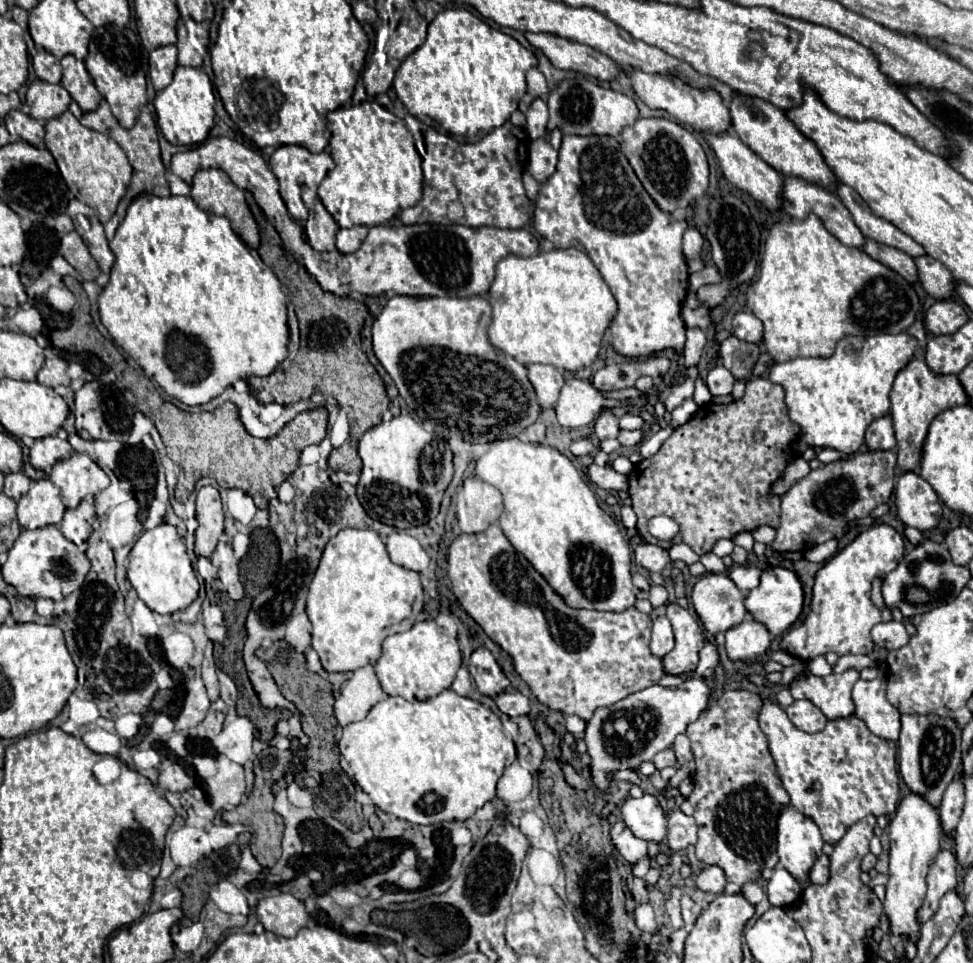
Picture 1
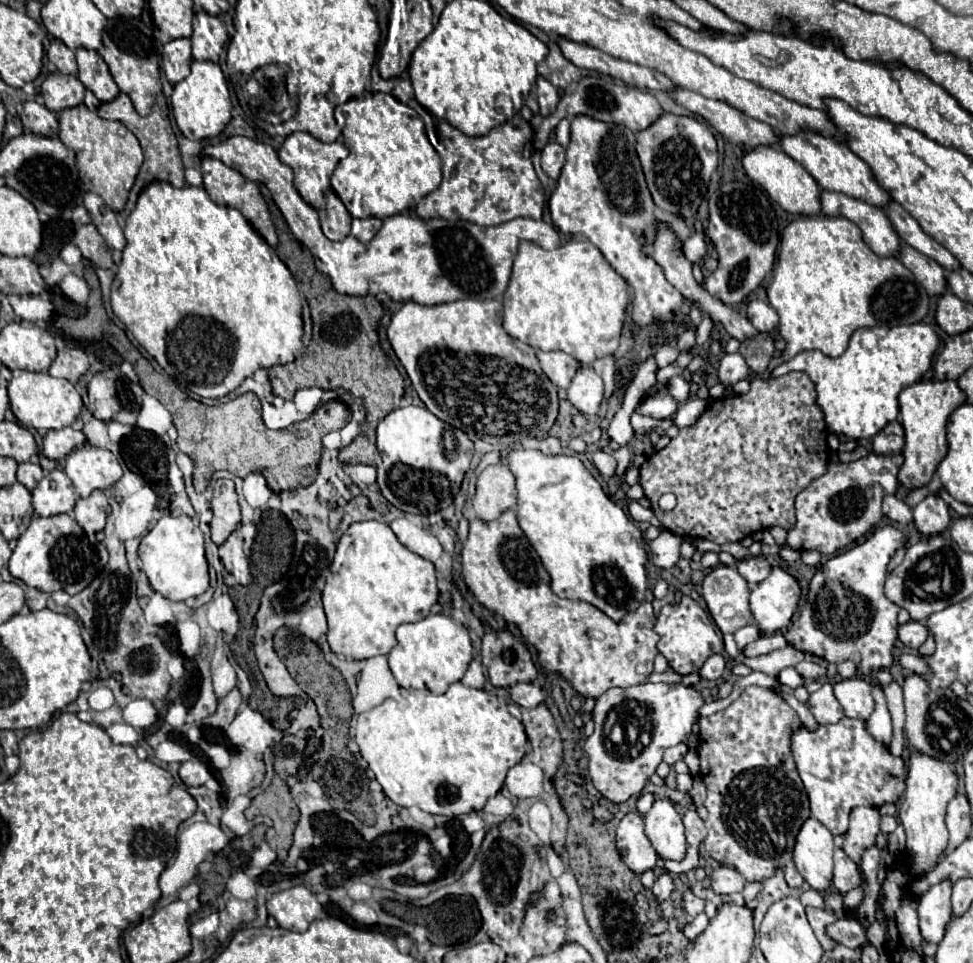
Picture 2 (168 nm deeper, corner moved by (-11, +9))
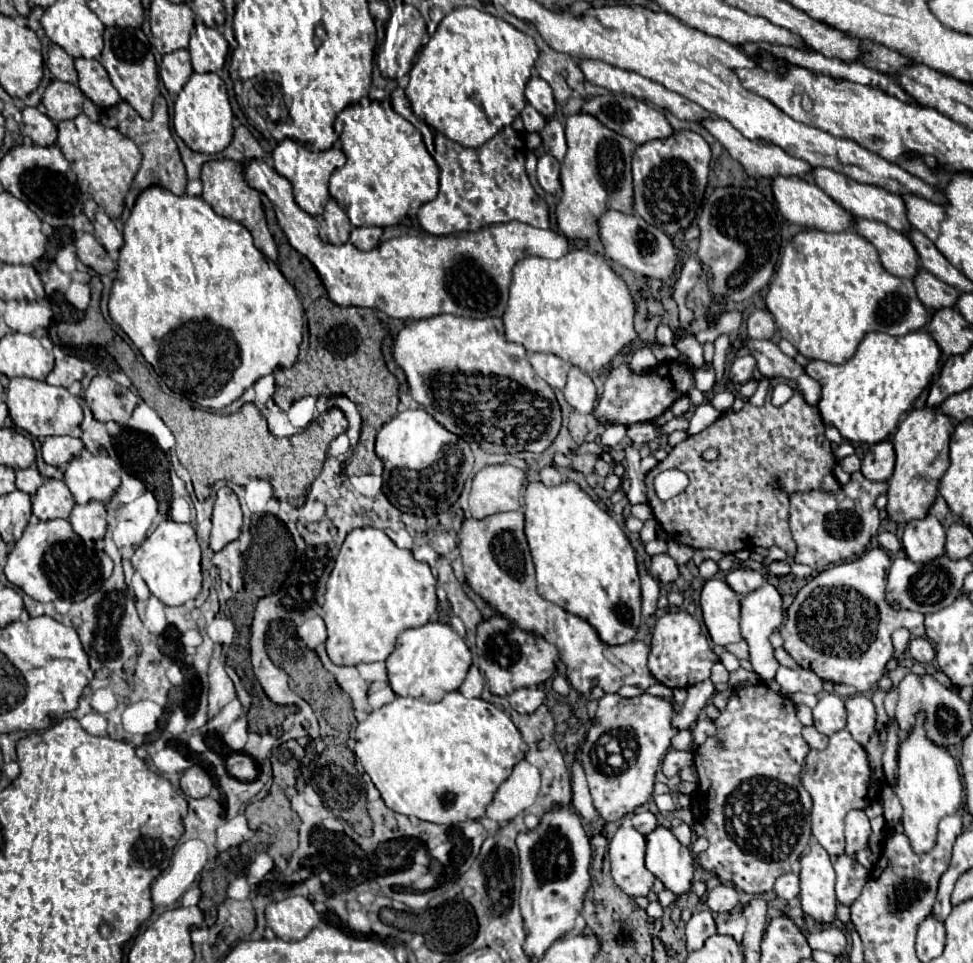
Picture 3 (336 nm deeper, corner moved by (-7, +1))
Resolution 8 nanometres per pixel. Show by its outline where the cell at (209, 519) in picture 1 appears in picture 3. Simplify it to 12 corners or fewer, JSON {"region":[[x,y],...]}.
{"region":[[229,487],[217,491],[211,549],[221,551],[241,533],[243,515]]}

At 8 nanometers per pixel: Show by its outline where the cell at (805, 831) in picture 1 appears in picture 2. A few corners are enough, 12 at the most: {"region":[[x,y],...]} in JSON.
{"region":[[817,819],[799,829],[793,863],[817,891],[833,879],[833,835]]}

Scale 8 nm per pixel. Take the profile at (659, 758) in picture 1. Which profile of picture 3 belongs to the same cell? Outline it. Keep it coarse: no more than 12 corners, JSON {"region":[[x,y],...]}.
{"region":[[671,751],[665,755],[661,771],[665,777],[677,775],[693,763],[693,753]]}

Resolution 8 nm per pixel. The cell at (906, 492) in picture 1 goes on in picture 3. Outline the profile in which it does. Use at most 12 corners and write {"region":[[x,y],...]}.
{"region":[[927,515],[909,521],[903,549],[913,563],[945,553],[945,529]]}

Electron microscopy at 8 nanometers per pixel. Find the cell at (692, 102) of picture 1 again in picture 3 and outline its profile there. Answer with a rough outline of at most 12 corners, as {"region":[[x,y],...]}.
{"region":[[729,121],[701,125],[751,177],[809,177],[809,163],[767,141],[745,139]]}

